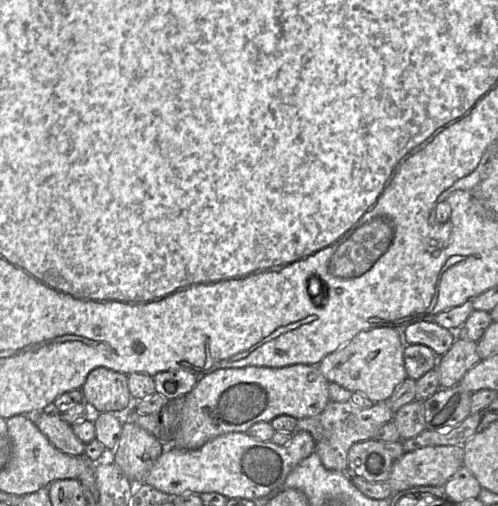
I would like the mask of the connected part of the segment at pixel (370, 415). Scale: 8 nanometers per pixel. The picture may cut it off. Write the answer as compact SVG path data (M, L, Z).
M329 401L320 414L299 419L297 431L309 432L315 441L315 452L323 466L331 471L348 471L348 451L355 443L374 439L378 429L393 420L394 413L386 402L374 403L369 408L360 408L353 403Z

